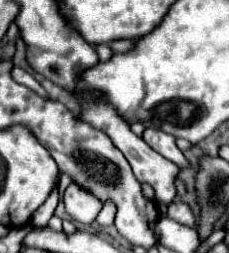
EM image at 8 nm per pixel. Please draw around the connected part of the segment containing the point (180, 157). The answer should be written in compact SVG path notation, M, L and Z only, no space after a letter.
M146 129L144 131L144 141L154 149L154 151L158 151L160 155L164 155L166 159L170 159L172 163L176 163L178 167L186 167L188 165L188 161L186 161L186 157L184 157L184 153L176 147L176 141L174 141L174 137L172 135L166 135L164 131L158 131L158 129Z

